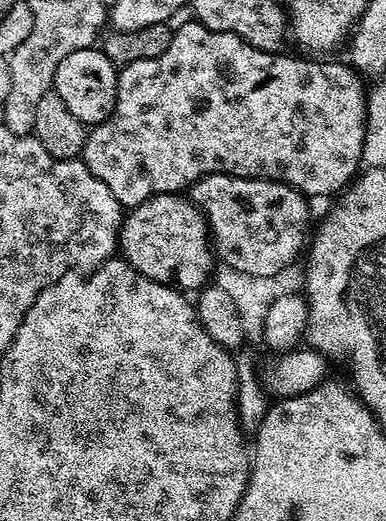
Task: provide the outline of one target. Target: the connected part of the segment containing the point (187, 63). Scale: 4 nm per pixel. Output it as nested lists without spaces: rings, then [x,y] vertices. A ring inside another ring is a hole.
[[[190,22],[182,26],[181,29],[174,31],[173,37],[171,38],[171,46],[167,46],[167,50],[163,50],[163,54],[159,54],[159,58],[143,58],[143,62],[131,62],[128,66],[118,71],[117,97],[115,98],[113,112],[101,124],[92,125],[91,131],[85,137],[85,151],[83,153],[85,165],[89,167],[91,174],[95,174],[95,178],[99,178],[99,182],[103,182],[103,186],[107,186],[107,190],[111,190],[111,194],[115,194],[115,198],[121,203],[122,209],[125,210],[137,208],[143,202],[150,200],[152,196],[161,196],[164,192],[172,192],[174,194],[184,193],[189,185],[193,184],[199,178],[203,178],[215,172],[227,174],[228,176],[242,176],[248,180],[278,180],[281,184],[289,184],[293,188],[299,189],[309,198],[314,198],[313,196],[333,195],[333,197],[336,197],[342,190],[348,189],[351,181],[358,175],[359,169],[362,167],[361,155],[363,154],[363,138],[365,137],[365,105],[367,103],[366,85],[361,85],[361,82],[363,82],[362,77],[355,74],[354,69],[350,67],[348,63],[320,64],[320,62],[317,61],[320,59],[317,58],[306,58],[301,54],[296,54],[297,56],[285,55],[286,54],[282,54],[281,52],[264,52],[263,50],[259,50],[255,46],[248,44],[243,38],[236,36],[233,32],[207,30],[207,26],[203,26],[196,22]]]

